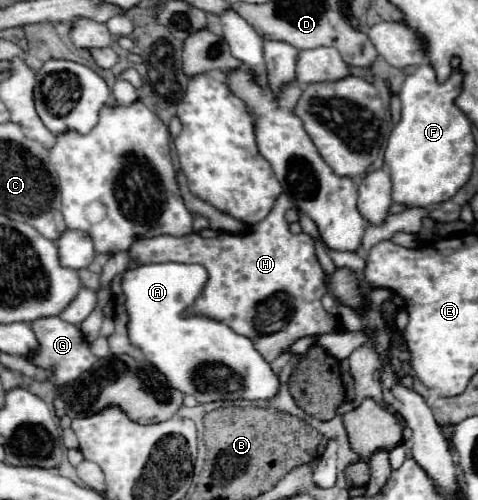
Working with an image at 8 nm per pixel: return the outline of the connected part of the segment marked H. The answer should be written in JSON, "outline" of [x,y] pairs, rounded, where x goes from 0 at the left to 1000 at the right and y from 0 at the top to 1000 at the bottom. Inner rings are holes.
{"outline":[[[588,390],[563,434],[538,450],[521,450],[521,466],[504,474],[487,474],[483,466],[462,466],[446,478],[429,478],[416,466],[383,474],[299,474],[287,478],[266,506],[274,522],[287,522],[291,530],[349,522],[425,530],[437,558],[408,606],[391,614],[387,634],[421,630],[471,646],[492,666],[525,678],[533,698],[567,726],[638,670],[705,662],[705,638],[672,610],[684,566],[659,510],[659,482],[642,466],[613,470],[605,462],[605,446],[596,442],[596,422],[605,414],[609,402]]]}

